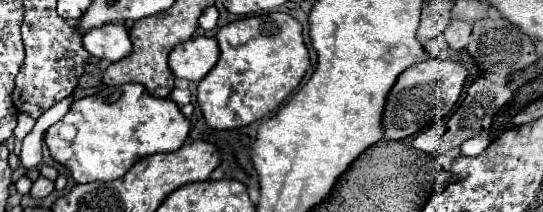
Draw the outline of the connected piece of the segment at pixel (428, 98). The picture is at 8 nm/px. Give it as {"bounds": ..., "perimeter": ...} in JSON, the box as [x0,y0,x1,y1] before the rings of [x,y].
{"bounds":[382,57,466,141],"perimeter":[[[430,57],[406,69],[394,83],[394,89],[388,93],[386,109],[382,113],[382,129],[384,129],[382,139],[398,141],[410,137],[418,131],[424,131],[434,119],[448,115],[450,103],[454,105],[460,97],[464,79],[466,79],[466,69],[450,59],[444,61],[444,59]]]}

